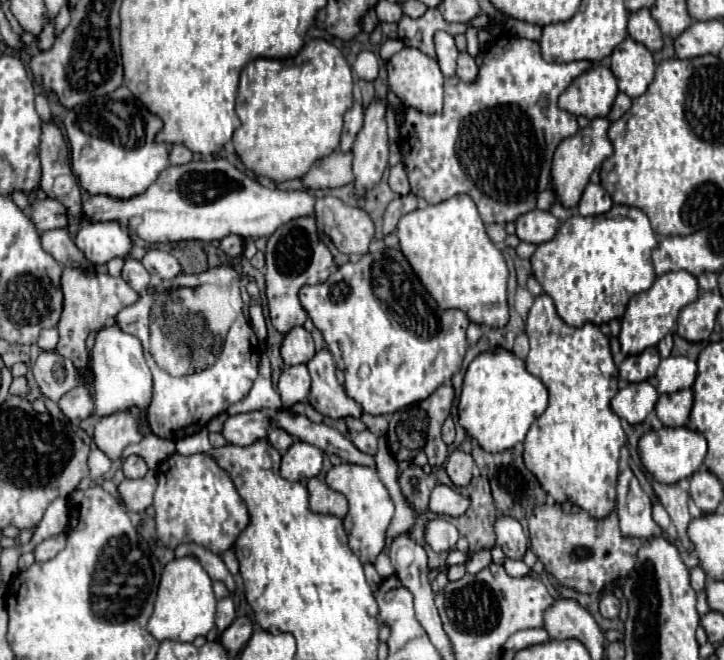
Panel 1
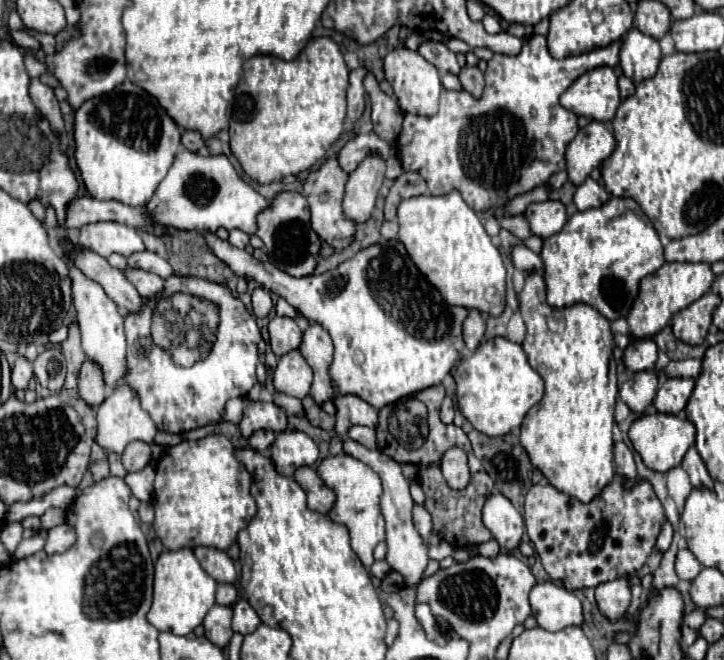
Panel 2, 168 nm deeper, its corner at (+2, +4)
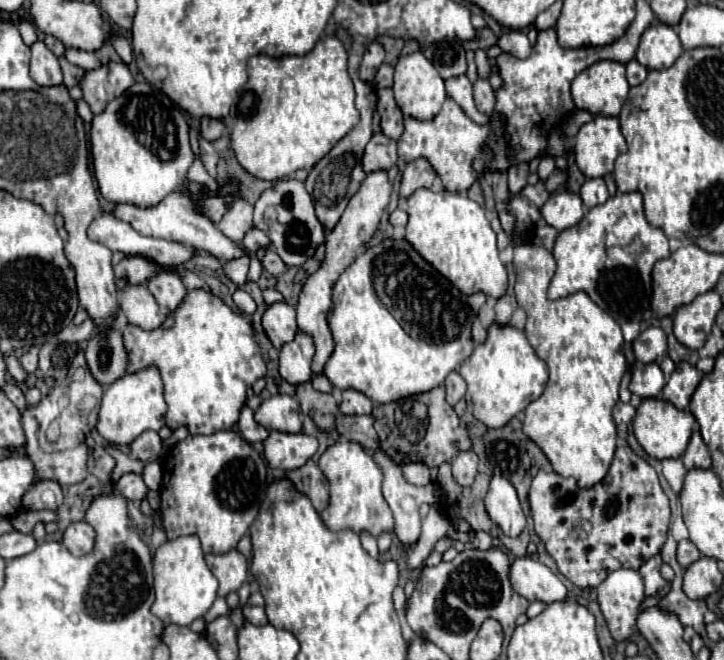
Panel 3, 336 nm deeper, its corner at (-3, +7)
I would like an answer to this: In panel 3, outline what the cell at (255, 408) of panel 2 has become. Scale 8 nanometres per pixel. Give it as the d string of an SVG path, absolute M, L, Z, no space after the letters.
M274 395L264 399L254 411L254 419L268 431L298 433L302 429L298 401L290 395Z

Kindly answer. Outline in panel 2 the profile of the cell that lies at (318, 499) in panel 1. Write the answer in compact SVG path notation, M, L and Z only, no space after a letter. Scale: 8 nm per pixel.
M311 466L297 468L295 474L293 474L293 478L307 492L307 506L313 512L327 514L333 508L333 504L335 504L333 492L323 484L323 480L317 476L317 472Z

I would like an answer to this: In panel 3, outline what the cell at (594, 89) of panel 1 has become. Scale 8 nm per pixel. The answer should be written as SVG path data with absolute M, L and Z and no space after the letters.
M598 61L572 81L572 99L592 115L618 117L628 97L626 67L616 61Z

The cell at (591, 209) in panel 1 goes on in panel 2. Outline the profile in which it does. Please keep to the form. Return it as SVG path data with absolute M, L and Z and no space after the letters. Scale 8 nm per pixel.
M587 178L581 186L577 186L577 192L573 196L573 202L577 206L577 210L591 210L591 208L599 208L609 200L607 190L595 182L593 178Z

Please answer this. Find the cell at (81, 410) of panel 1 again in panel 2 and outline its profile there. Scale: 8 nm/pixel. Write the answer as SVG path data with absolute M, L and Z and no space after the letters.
M85 360L81 366L79 392L81 392L81 398L93 406L99 406L101 400L105 400L105 396L109 392L105 382L103 382L101 366L95 364L93 360Z

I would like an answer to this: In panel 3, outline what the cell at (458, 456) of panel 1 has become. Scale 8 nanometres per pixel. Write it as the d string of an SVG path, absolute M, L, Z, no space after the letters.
M462 451L456 453L450 461L452 465L452 475L456 479L456 483L460 483L462 487L468 487L474 483L476 477L476 467L478 467L478 455L474 451Z

